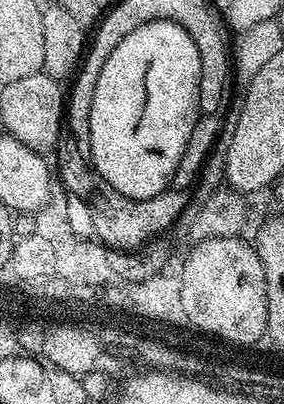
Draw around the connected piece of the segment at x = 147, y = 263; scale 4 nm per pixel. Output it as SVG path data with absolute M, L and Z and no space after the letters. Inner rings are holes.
M205 185L197 195L194 194L172 228L170 237L172 236L171 239L175 243L167 244L166 238L161 237L150 242L144 251L137 251L137 267L143 283L143 299L147 299L147 321L153 323L163 321L181 327L187 325L188 315L181 300L185 257L180 245L187 249L210 238L231 238L242 234L241 231L249 219L248 198L239 190L225 185L221 187Z

